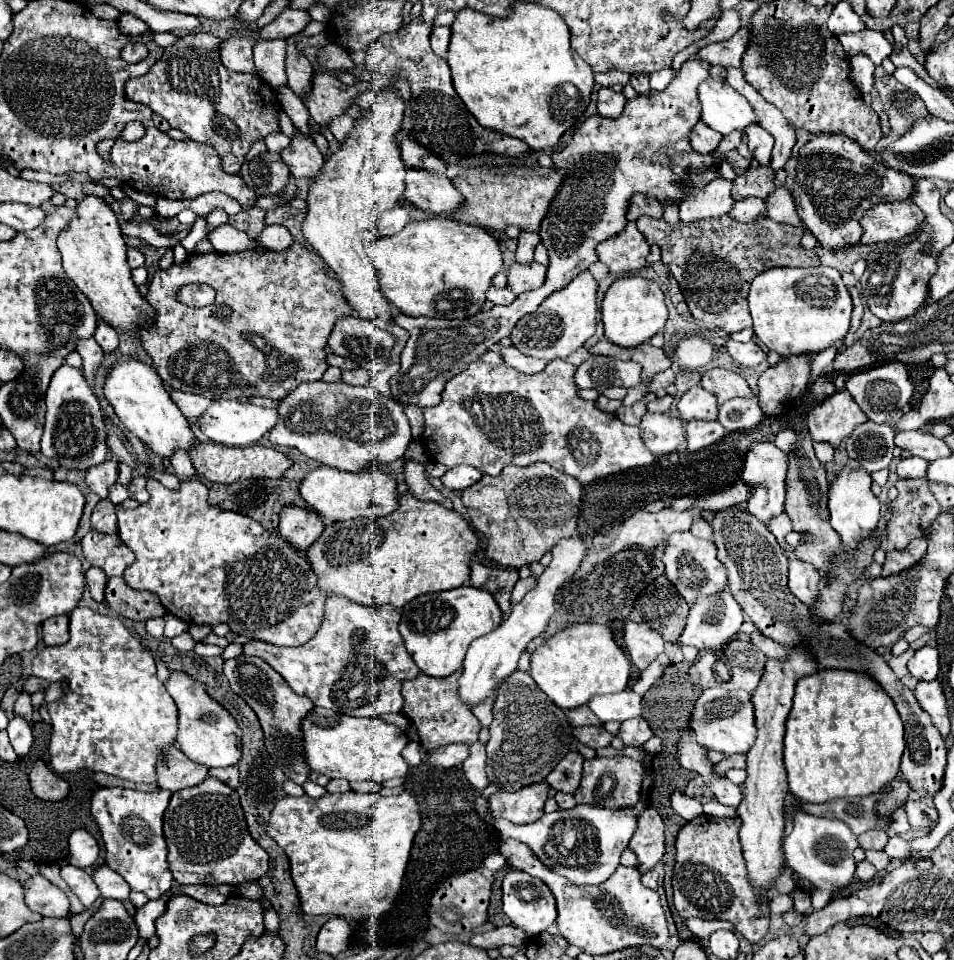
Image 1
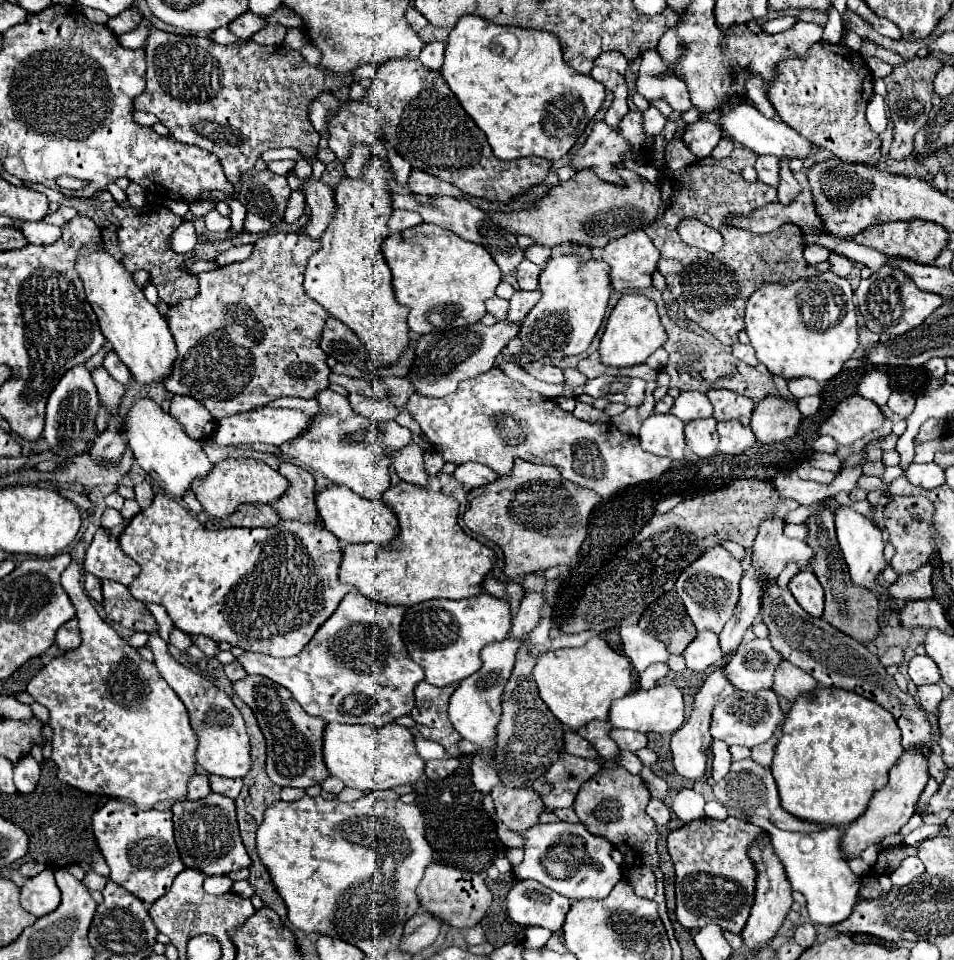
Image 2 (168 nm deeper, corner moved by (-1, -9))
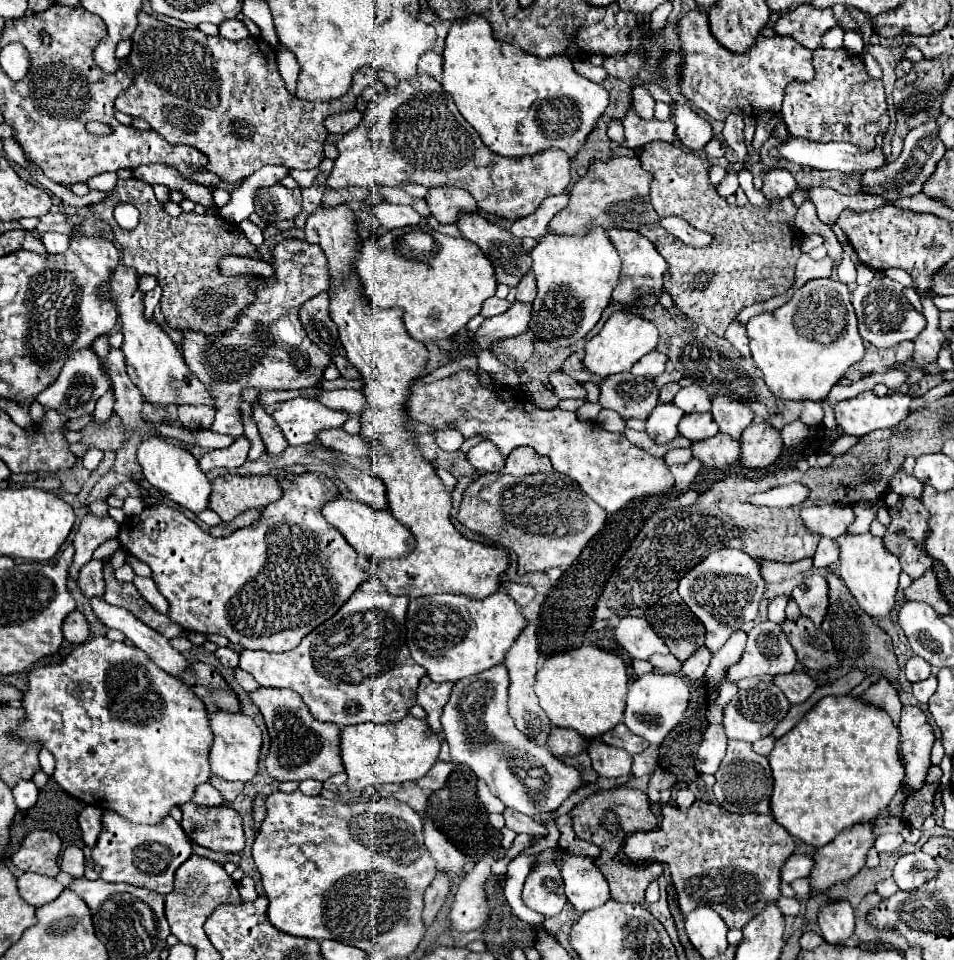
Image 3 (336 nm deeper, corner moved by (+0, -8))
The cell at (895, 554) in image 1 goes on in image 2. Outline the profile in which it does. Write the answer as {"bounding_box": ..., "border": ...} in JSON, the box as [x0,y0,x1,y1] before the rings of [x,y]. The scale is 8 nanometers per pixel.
{"bounding_box":[889,564,933,600],"border":[[[931,564],[921,566],[921,570],[913,574],[901,574],[899,580],[889,588],[889,596],[893,600],[921,600],[921,598],[933,598],[933,586],[931,586]]]}

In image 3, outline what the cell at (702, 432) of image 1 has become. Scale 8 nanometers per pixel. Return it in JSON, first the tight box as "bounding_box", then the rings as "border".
{"bounding_box":[678,413,718,443],"border":[[[690,413],[682,417],[678,431],[680,435],[696,443],[696,441],[704,441],[706,437],[714,437],[718,433],[718,425],[716,421],[712,421],[710,413]]]}

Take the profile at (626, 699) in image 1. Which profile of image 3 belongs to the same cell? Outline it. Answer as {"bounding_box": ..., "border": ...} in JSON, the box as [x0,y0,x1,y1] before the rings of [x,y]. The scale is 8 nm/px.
{"bounding_box":[624,673,688,745],"border":[[[646,673],[638,677],[634,683],[628,687],[628,697],[626,697],[626,711],[624,711],[624,725],[644,737],[652,745],[660,745],[662,739],[680,723],[684,717],[684,711],[688,707],[688,685],[684,677],[680,675],[670,675],[670,673]]]}

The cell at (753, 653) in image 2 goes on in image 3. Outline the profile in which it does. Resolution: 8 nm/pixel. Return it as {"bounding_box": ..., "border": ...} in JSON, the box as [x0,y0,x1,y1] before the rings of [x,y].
{"bounding_box":[730,623,796,679],"border":[[[758,623],[750,629],[746,649],[736,665],[730,667],[738,679],[790,673],[796,667],[796,653],[778,623]]]}

